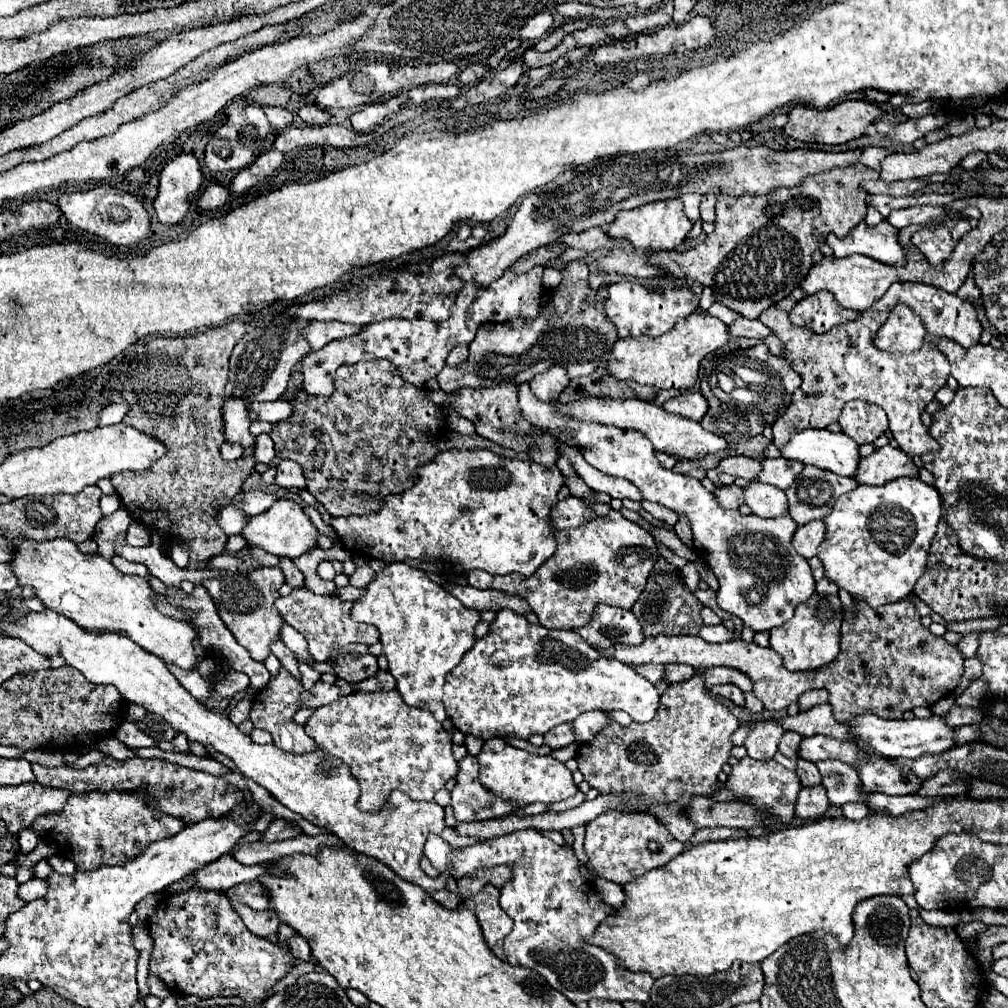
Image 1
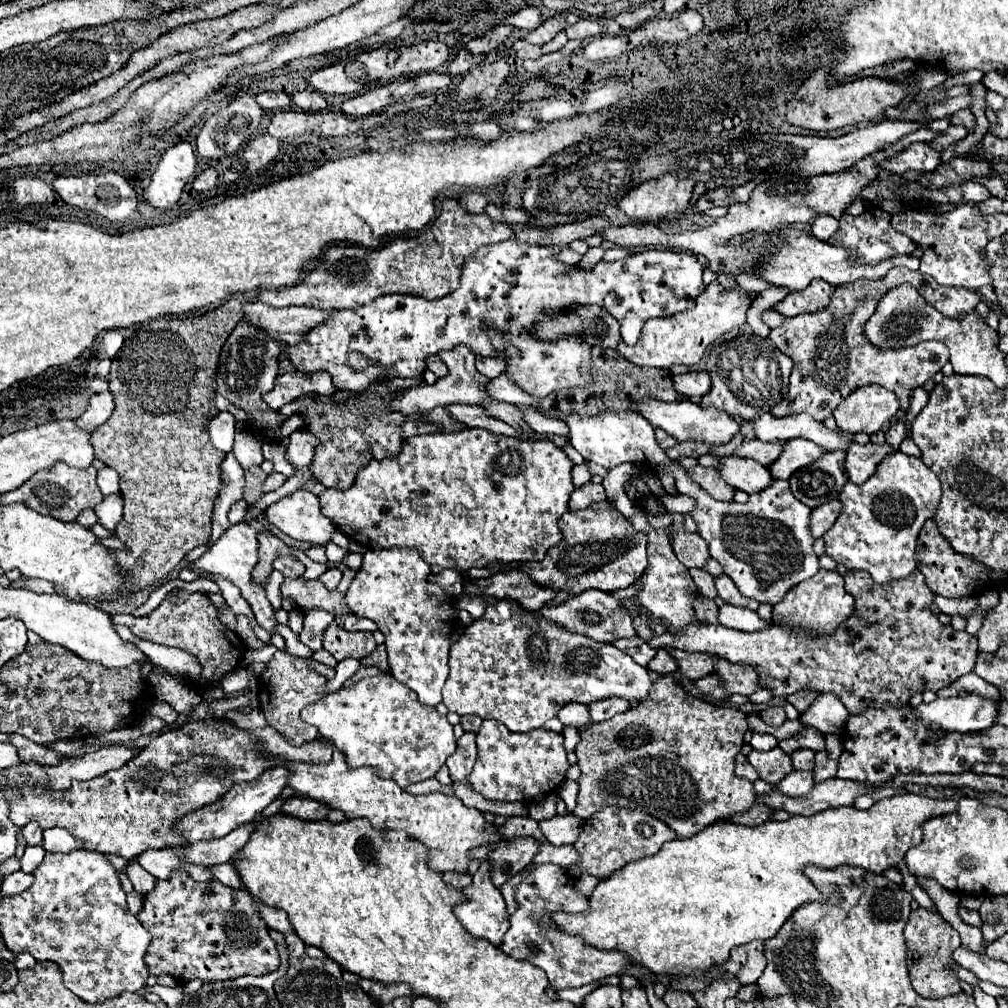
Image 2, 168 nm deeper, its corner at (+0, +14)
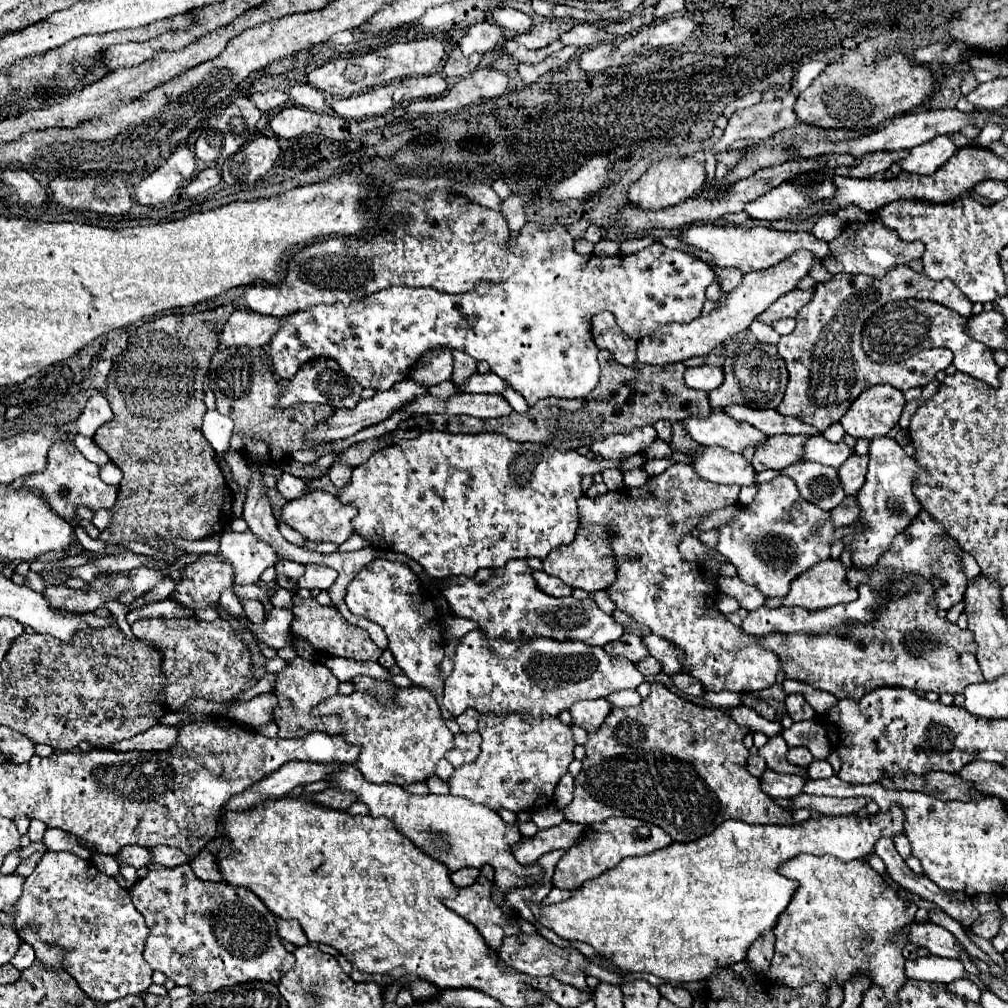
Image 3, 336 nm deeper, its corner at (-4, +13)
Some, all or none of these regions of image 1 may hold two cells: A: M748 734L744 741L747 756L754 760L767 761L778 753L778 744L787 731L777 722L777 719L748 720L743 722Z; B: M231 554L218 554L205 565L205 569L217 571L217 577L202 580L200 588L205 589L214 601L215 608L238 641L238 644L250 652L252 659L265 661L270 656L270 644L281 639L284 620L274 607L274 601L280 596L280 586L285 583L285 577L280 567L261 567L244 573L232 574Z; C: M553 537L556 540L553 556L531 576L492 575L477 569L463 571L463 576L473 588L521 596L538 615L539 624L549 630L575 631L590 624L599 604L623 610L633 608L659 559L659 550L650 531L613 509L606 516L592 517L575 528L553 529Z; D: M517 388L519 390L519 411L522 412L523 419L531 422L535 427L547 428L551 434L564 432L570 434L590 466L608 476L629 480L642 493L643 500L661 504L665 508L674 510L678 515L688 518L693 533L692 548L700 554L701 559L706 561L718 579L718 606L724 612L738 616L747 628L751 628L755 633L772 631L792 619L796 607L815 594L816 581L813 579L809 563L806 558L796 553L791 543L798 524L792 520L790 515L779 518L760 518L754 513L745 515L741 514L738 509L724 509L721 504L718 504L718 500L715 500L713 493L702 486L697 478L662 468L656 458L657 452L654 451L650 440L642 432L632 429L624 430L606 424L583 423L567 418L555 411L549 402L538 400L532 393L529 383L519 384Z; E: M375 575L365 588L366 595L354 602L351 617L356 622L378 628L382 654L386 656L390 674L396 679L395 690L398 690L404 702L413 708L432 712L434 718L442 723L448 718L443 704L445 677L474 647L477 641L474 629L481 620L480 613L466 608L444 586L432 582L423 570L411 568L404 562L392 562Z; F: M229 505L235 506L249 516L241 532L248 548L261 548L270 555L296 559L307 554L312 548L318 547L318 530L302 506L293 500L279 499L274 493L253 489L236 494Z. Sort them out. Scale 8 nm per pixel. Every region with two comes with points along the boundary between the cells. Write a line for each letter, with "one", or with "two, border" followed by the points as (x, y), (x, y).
A: one
B: one
C: one
D: one
E: one
F: two, border (279, 499), (260, 513), (249, 516)

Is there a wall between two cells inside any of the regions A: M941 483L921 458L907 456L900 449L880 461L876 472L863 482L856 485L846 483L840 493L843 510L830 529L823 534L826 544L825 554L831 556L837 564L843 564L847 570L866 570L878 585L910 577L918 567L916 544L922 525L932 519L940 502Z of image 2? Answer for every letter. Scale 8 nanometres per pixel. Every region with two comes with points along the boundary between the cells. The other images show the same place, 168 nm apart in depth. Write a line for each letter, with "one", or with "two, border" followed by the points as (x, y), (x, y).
A: one

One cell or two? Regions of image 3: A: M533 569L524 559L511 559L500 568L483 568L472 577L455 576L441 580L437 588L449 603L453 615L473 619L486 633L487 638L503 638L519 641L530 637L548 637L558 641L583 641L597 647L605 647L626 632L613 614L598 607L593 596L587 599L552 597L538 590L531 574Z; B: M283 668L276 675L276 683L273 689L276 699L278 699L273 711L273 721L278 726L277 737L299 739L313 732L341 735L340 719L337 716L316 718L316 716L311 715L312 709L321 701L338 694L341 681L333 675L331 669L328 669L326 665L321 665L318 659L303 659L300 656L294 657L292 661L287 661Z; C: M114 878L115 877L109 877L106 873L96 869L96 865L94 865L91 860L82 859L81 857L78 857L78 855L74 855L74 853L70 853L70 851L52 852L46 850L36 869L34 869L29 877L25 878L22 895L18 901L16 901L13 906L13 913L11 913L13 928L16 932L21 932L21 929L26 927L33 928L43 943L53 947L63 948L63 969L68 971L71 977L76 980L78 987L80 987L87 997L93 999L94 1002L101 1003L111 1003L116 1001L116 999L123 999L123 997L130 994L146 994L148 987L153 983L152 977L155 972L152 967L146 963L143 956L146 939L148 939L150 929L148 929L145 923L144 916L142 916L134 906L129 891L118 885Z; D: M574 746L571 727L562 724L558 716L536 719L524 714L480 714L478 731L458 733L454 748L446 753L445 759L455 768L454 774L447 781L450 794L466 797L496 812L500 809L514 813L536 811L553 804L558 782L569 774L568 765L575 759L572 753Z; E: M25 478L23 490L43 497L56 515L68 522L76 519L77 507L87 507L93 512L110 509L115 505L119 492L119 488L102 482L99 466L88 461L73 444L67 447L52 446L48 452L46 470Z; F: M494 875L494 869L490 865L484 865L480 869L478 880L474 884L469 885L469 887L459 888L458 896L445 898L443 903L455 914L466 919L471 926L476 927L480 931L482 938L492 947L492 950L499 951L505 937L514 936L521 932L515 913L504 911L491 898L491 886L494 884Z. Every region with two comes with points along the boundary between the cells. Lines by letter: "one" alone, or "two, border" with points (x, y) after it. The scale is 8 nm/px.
A: one
B: one
C: one
D: two, border (478, 731), (481, 736), (479, 754), (473, 761), (467, 762), (455, 769)
E: one
F: one

